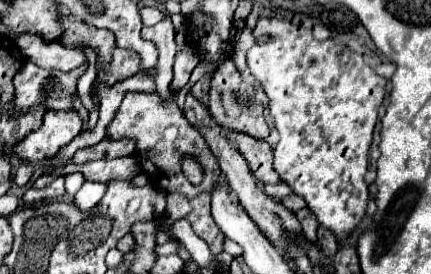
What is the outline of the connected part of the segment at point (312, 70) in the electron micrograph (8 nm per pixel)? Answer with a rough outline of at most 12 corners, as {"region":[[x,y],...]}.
{"region":[[259,19],[247,65],[275,171],[343,241],[387,81],[302,25]]}

